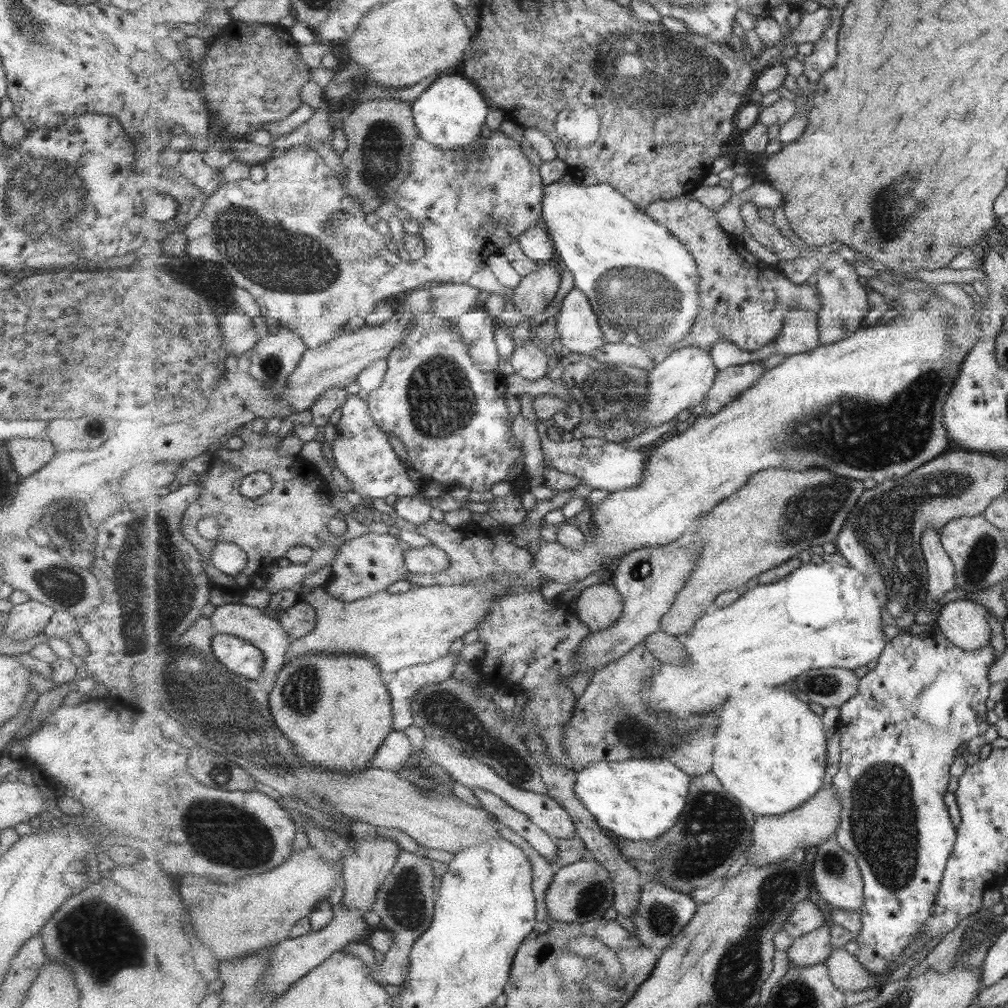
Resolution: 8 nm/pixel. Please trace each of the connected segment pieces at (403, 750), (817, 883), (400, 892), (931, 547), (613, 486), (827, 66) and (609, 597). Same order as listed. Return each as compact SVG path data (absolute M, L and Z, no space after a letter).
M394 730L380 746L378 753L370 762L375 768L387 770L401 770L406 762L415 754L415 748L411 740L405 736L403 731Z
M835 838L820 844L818 850L811 874L814 887L825 903L829 908L837 908L837 910L857 910L859 912L863 910L866 906L864 876L861 873L856 856L845 851L845 848L841 847L841 844L837 843Z
M400 850L397 865L391 870L385 884L381 886L380 892L377 893L376 905L373 906L373 911L380 917L383 926L394 933L394 943L389 952L382 961L376 962L373 970L370 968L369 978L373 978L373 982L377 984L381 983L381 986L400 987L407 981L413 945L424 932L429 930L434 920L437 900L437 897L433 897L435 872L431 866L432 860L421 855L421 852L411 854Z
M925 529L922 546L924 557L928 562L928 573L930 576L929 596L923 609L935 612L937 610L937 600L945 592L954 588L954 568L947 553L941 546L937 529Z
M537 418L534 425L545 465L577 476L585 486L590 486L592 489L618 491L635 488L644 477L646 462L650 455L647 449L632 450L624 443L608 442L596 437L574 438L571 442L553 442L546 434L547 428L544 422Z
M830 7L833 13L833 24L825 34L814 43L810 55L804 57L804 74L809 80L809 91L818 87L819 79L831 70L839 58L838 36L842 28L842 8Z
M592 584L578 597L576 611L592 631L608 629L624 613L624 597L612 584Z

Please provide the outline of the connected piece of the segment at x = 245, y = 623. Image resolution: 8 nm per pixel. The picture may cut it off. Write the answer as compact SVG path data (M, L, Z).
M231 603L217 608L213 614L213 626L217 633L237 635L249 642L252 642L257 648L260 648L265 656L264 672L256 679L261 686L270 692L277 682L278 672L284 667L285 659L291 646L290 637L286 633L284 626L276 618L267 615L264 608L256 608L242 603Z

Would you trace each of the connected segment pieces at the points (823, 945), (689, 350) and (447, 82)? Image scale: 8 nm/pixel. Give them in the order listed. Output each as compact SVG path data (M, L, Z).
M821 926L809 934L794 939L791 948L786 951L789 958L789 968L810 967L824 963L834 949L830 927Z
M686 346L676 350L671 357L651 370L649 402L641 411L641 425L658 427L677 418L681 410L689 411L699 406L713 390L719 373L708 350L703 350L700 346Z
M440 75L413 103L419 136L443 150L461 150L479 141L491 103L464 75Z

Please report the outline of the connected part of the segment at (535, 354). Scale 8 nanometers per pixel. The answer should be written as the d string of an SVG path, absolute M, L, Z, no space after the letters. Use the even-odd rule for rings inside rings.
M528 340L521 346L516 345L511 362L516 374L526 380L540 380L549 375L548 360L541 344Z

